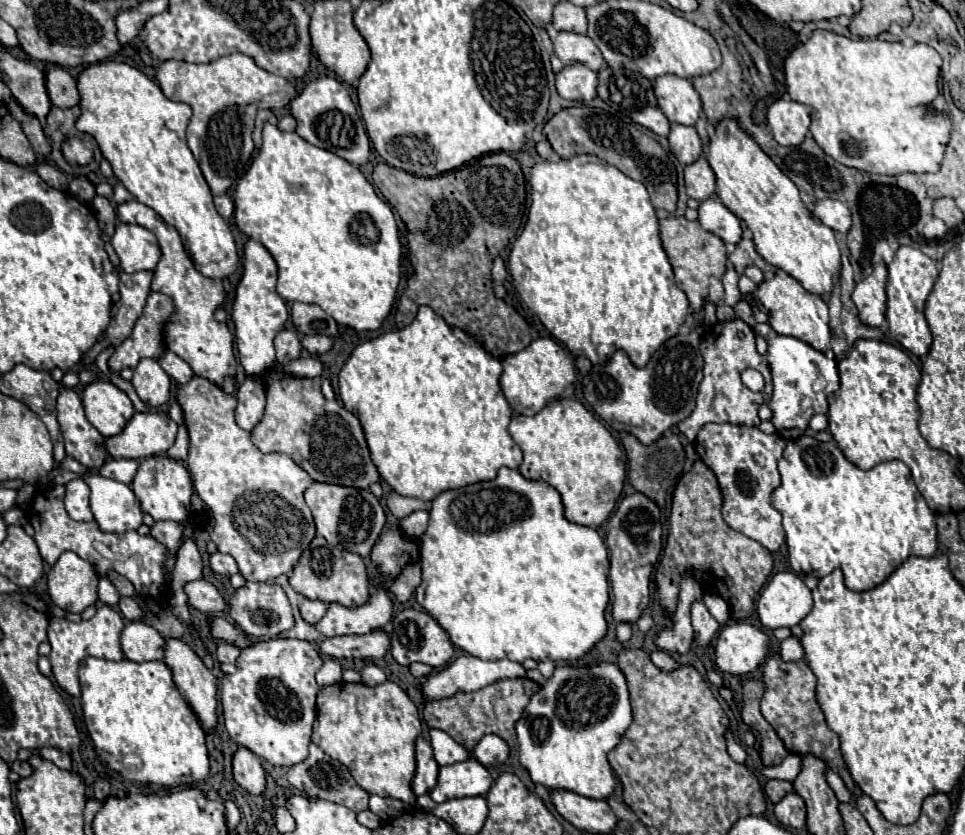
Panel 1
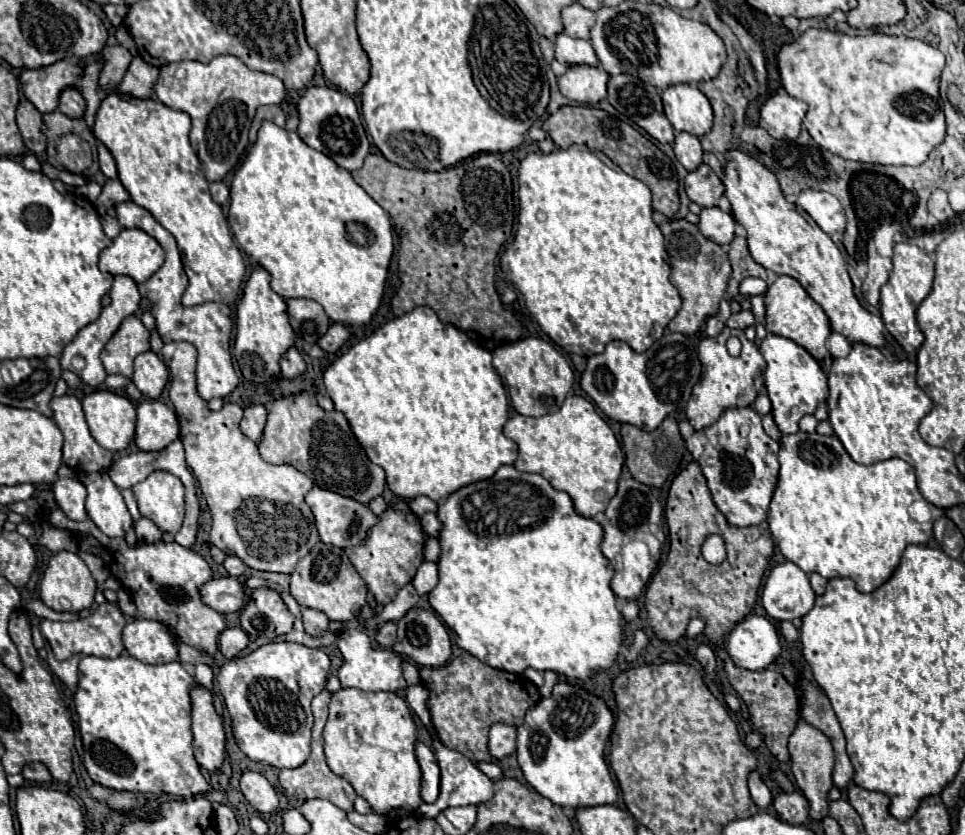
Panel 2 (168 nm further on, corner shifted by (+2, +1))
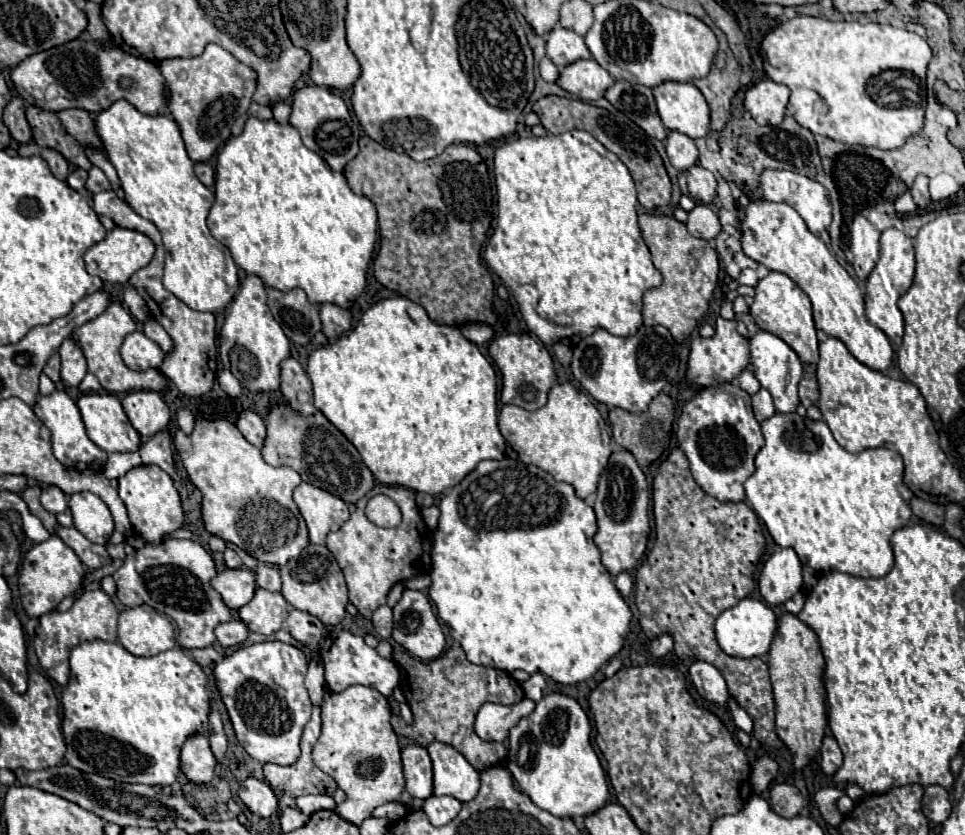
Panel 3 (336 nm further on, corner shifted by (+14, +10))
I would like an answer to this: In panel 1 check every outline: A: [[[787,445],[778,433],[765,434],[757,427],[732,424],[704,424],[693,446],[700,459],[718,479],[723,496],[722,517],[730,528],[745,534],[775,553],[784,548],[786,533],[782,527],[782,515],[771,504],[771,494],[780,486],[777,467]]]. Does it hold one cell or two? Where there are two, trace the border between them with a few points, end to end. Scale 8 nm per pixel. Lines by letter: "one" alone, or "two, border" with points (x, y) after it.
A: one

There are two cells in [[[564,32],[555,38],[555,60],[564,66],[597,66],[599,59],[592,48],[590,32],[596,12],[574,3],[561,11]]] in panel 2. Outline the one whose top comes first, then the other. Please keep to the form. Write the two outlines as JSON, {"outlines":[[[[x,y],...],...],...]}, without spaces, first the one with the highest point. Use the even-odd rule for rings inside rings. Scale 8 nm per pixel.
{"outlines":[[[[574,3],[561,11],[564,33],[569,37],[591,40],[590,32],[596,22],[596,12]]],[[[564,32],[555,38],[555,60],[564,66],[597,66],[599,63],[591,40],[569,37]]]]}

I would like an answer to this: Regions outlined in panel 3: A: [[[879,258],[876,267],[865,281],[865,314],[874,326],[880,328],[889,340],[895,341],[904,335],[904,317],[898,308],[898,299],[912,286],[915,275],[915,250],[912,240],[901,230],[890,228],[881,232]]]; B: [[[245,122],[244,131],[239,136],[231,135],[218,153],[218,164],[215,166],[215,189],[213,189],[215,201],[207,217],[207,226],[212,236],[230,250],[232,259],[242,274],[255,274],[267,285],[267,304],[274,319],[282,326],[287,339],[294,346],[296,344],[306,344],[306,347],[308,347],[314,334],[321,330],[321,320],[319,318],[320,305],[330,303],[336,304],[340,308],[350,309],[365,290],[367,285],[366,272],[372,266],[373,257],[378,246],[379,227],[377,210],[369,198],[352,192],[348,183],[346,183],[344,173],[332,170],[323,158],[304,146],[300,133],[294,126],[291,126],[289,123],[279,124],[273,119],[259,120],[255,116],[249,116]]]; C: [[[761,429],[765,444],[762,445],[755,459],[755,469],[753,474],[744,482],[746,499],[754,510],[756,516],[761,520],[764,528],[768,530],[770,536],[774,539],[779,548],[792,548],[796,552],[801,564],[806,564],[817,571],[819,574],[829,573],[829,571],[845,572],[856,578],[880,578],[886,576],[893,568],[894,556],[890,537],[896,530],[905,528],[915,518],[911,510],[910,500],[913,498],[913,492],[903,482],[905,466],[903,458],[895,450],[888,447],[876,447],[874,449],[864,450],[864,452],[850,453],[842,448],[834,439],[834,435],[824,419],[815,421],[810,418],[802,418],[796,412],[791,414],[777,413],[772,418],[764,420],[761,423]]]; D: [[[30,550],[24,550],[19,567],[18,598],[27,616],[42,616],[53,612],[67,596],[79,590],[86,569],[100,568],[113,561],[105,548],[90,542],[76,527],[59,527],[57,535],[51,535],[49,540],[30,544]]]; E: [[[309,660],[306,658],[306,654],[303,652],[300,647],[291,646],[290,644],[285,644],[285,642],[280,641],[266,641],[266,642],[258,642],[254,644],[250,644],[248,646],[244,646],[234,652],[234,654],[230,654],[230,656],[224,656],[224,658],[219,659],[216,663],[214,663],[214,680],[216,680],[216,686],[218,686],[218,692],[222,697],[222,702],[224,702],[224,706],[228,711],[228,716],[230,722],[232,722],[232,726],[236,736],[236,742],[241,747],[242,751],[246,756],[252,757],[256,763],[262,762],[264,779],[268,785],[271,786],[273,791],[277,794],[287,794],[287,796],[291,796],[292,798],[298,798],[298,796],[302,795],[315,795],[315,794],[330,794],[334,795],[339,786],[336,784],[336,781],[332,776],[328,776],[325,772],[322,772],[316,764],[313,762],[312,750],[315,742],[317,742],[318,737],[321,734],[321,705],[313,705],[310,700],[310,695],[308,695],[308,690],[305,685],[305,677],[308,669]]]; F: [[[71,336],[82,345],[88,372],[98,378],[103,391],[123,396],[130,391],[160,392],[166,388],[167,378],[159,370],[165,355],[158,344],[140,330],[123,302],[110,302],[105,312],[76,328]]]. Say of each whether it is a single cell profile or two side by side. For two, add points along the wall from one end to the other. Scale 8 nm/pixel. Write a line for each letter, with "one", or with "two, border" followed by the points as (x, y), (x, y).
A: one
B: two, border (267, 287), (275, 287), (282, 291), (299, 287), (311, 303), (319, 306)
C: one
D: two, border (57, 534), (73, 551), (86, 568)
E: two, border (313, 705), (309, 720), (301, 731), (297, 759), (289, 765), (264, 764)
F: two, border (138, 328), (121, 343), (121, 359), (136, 371), (149, 367), (158, 369)

